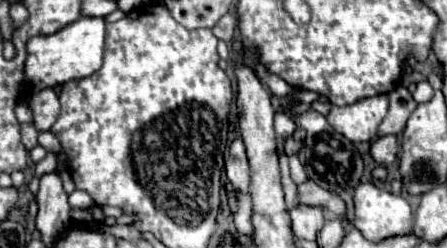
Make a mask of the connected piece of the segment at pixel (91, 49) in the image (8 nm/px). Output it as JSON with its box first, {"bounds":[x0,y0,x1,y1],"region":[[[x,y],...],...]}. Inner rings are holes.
{"bounds":[27,16,105,92],"region":[[[83,16],[79,22],[65,26],[59,34],[51,34],[51,38],[33,38],[27,44],[27,80],[33,92],[43,90],[43,86],[57,86],[75,78],[91,76],[101,68],[105,56],[105,18],[99,16]]]}

